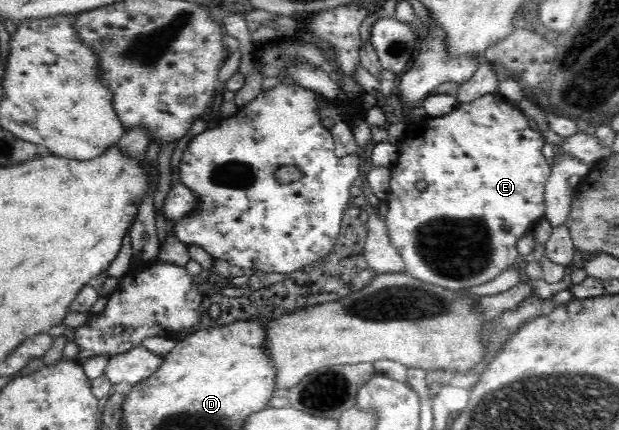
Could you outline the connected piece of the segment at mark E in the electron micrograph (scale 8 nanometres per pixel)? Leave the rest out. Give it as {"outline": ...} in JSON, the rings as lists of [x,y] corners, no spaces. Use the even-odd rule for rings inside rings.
{"outline":[[[485,94],[470,103],[459,103],[456,109],[441,116],[420,116],[413,124],[407,125],[405,135],[399,140],[394,150],[398,154],[397,161],[390,167],[391,183],[387,199],[388,211],[384,217],[391,244],[399,250],[403,258],[404,271],[409,275],[446,290],[460,291],[468,287],[483,285],[495,279],[502,271],[517,263],[520,253],[517,250],[519,239],[533,232],[536,224],[544,217],[545,184],[552,169],[541,154],[546,139],[539,130],[533,131],[529,119],[515,104],[504,101],[496,94]],[[424,182],[426,188],[419,190],[417,183]]]}

